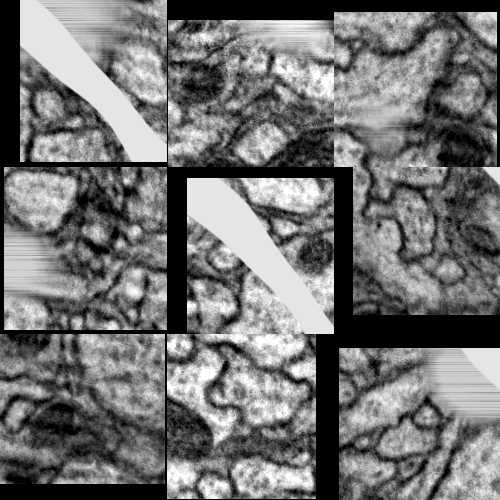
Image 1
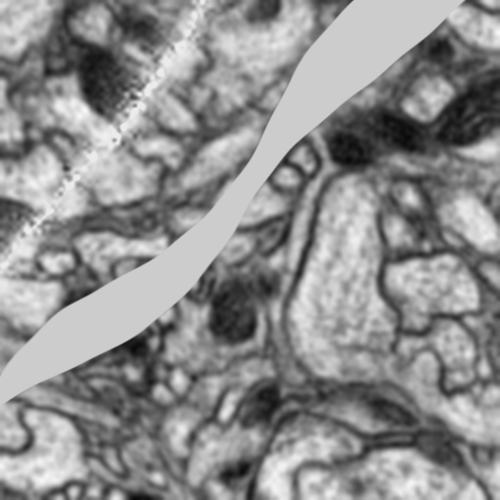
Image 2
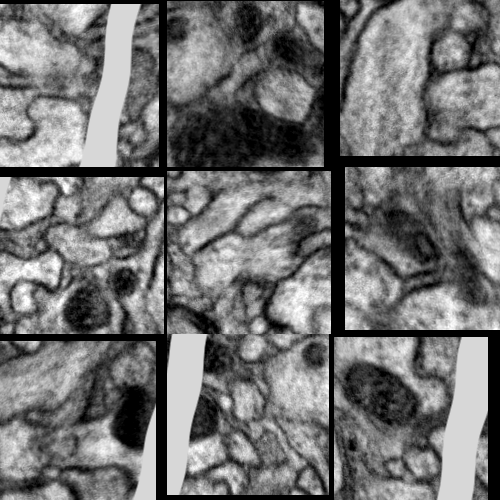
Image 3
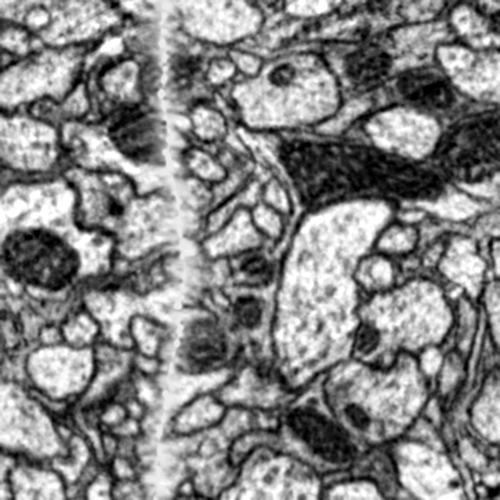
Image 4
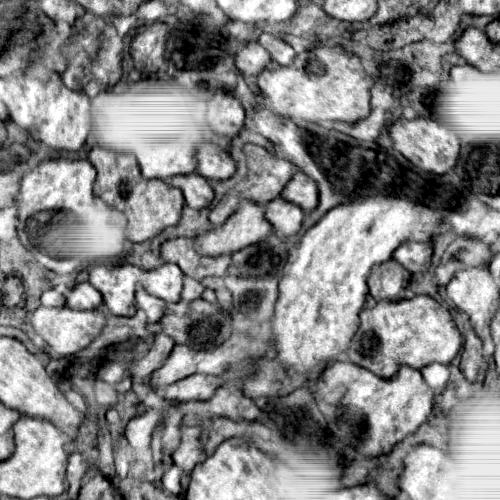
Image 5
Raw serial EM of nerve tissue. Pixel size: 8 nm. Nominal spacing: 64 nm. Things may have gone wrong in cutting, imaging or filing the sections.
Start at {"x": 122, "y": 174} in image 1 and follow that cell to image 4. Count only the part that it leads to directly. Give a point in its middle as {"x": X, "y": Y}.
{"x": 146, "y": 335}

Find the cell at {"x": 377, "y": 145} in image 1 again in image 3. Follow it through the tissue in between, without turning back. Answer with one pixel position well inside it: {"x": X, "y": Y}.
{"x": 71, "y": 412}

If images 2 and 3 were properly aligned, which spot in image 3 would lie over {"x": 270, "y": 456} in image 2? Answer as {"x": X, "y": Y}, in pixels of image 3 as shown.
{"x": 292, "y": 282}

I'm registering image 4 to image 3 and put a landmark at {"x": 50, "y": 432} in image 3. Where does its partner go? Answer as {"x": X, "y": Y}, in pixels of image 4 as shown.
{"x": 55, "y": 130}

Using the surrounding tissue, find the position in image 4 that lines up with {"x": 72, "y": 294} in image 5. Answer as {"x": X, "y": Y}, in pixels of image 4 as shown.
{"x": 70, "y": 328}

